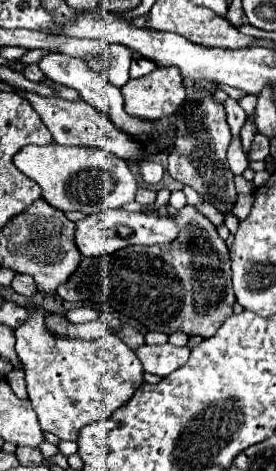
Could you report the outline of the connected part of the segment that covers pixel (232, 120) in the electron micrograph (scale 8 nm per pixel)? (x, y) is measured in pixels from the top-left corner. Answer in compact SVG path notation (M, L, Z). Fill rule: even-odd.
M230 97L224 101L224 107L226 107L228 125L230 125L230 129L232 129L232 135L238 137L244 121L246 121L246 113L244 113L244 109L238 105L238 101L234 101L234 99L230 99Z

